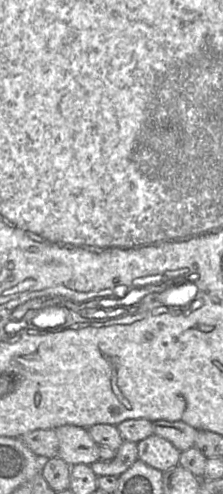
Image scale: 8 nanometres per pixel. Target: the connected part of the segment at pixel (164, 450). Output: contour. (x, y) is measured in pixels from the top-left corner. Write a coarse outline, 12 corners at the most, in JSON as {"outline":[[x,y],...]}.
{"outline":[[152,434],[137,443],[138,459],[165,472],[181,452]]}

